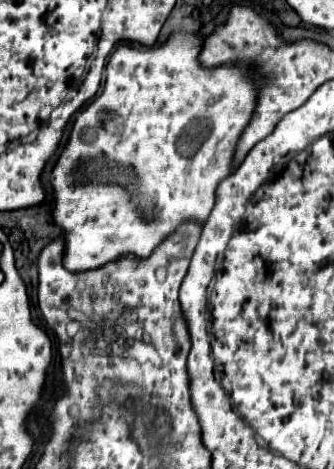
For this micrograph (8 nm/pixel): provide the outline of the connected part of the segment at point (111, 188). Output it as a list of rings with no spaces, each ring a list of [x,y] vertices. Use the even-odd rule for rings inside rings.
[[[178,31],[178,33],[173,33],[166,42],[154,47],[120,43],[114,49],[114,53],[110,55],[108,65],[106,65],[106,89],[88,107],[84,107],[76,115],[70,137],[68,137],[58,161],[56,161],[56,165],[54,165],[52,173],[50,173],[50,185],[54,189],[52,223],[58,229],[62,229],[64,267],[68,271],[86,273],[88,269],[100,269],[102,265],[108,265],[110,261],[118,261],[118,257],[124,257],[124,255],[134,255],[138,259],[148,257],[166,237],[170,237],[170,233],[176,231],[178,225],[184,225],[184,223],[190,223],[190,221],[194,221],[198,225],[206,223],[206,219],[208,219],[208,215],[210,215],[210,211],[214,207],[214,191],[216,191],[218,183],[234,171],[234,153],[236,153],[236,147],[238,147],[238,137],[242,137],[246,125],[250,123],[250,117],[254,115],[256,97],[258,97],[258,91],[262,89],[264,75],[260,73],[256,63],[242,63],[242,61],[226,63],[226,65],[218,65],[218,67],[204,67],[198,61],[198,57],[202,53],[202,45],[204,45],[204,37],[200,33],[182,33],[182,31]],[[104,111],[110,111],[110,113],[116,115],[118,131],[114,131],[114,133],[104,131],[104,125],[102,125],[102,119],[100,119],[100,115]]]

